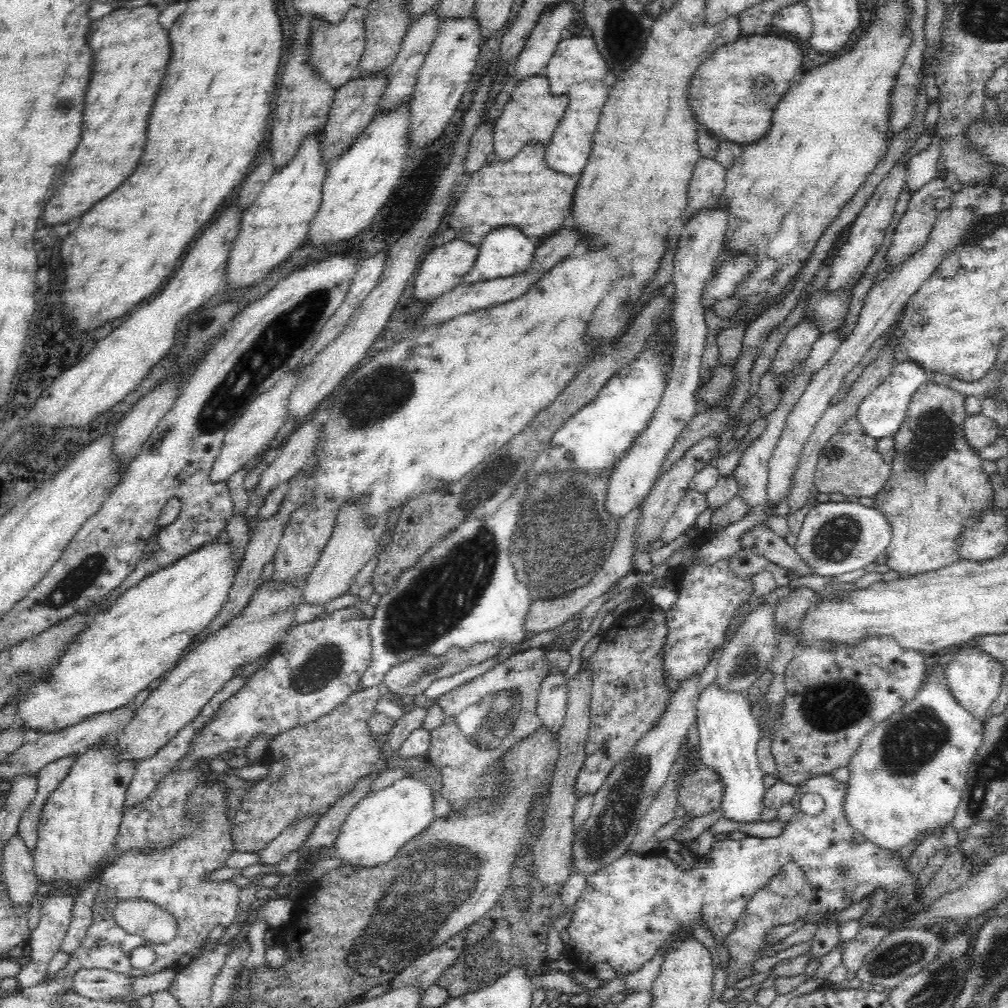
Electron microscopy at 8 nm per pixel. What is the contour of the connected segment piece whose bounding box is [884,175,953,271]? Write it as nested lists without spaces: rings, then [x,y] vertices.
[[[938,175],[911,196],[907,211],[895,228],[893,241],[884,258],[886,264],[884,269],[894,270],[926,244],[938,215],[952,202],[952,194],[952,188],[950,183],[946,181],[946,177]]]

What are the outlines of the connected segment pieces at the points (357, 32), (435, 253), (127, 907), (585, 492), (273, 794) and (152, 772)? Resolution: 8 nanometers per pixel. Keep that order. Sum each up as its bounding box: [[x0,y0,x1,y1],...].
[[308,6,365,90],[414,239,479,302],[113,898,176,943],[509,465,619,602],[231,685,428,853],[123,675,247,812]]

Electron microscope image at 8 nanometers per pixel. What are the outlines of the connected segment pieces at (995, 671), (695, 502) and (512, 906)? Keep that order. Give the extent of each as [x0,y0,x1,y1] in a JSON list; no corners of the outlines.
[[943,646,1003,722],[660,490,708,544],[437,864,562,999]]

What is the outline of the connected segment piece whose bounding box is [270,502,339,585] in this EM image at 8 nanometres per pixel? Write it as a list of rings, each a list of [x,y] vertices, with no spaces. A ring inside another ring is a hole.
[[[328,502],[324,510],[320,510],[320,506],[308,506],[294,512],[285,525],[278,551],[272,560],[275,571],[270,581],[279,585],[280,583],[297,583],[300,579],[306,579],[332,536],[338,514],[336,502]]]

